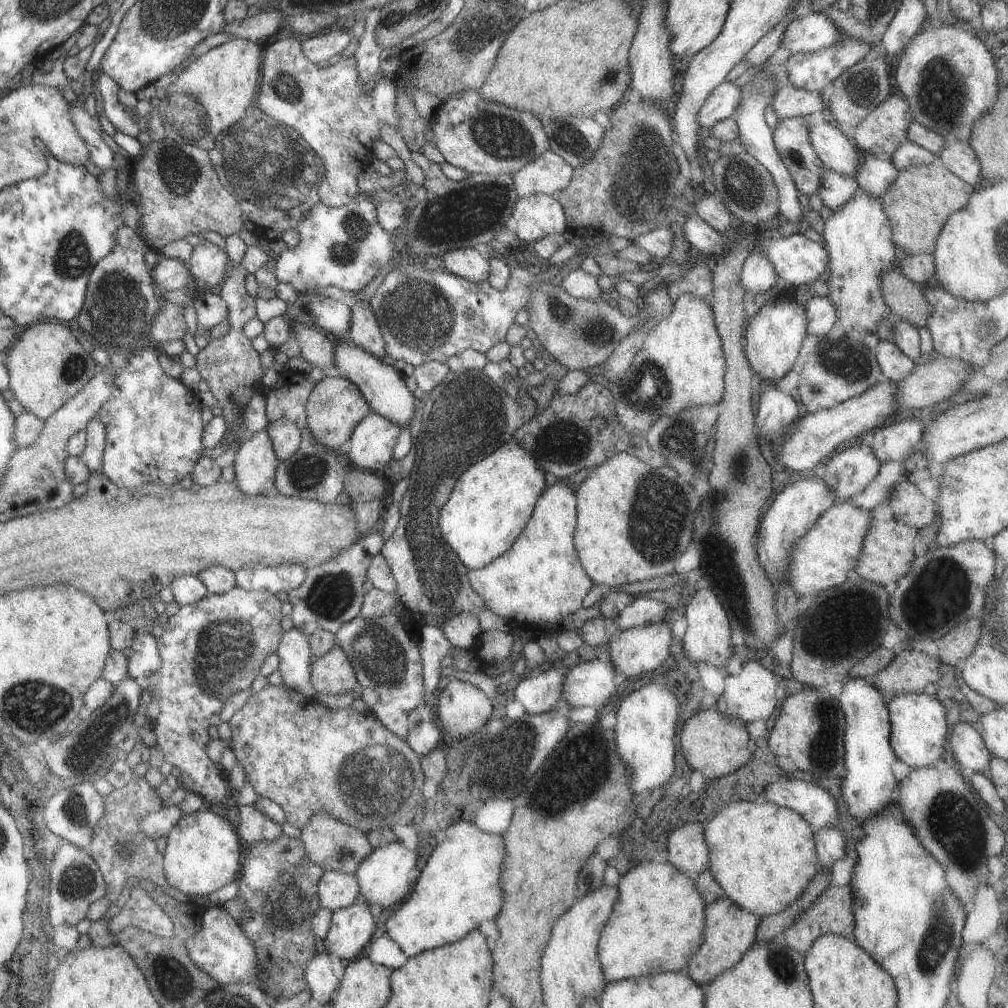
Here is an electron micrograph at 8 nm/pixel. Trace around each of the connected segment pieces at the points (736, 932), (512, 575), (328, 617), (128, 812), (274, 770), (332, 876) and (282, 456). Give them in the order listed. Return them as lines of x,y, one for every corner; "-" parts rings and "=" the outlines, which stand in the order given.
708,870
694,878
694,885
706,902
702,943
688,960
687,966
681,968
681,972
687,974
694,983
701,986
711,982
718,974
732,967
742,957
742,954
755,944
756,930
761,918
738,907
725,897
722,888
714,881
=
557,482
545,487
538,496
525,528
515,542
488,565
466,571
470,589
481,597
484,606
495,614
497,619
505,622
515,620
515,622
533,624
533,626
555,626
553,631
561,630
559,622
581,607
581,600
592,585
577,560
572,543
575,523
576,498
570,485
=
371,529
367,534
363,535
358,541
355,541
349,548
339,551
329,560
321,564
306,569
304,579
299,586
286,592
287,602
292,606
288,617
291,618
291,626
301,630
303,634
309,636
315,630
326,630
331,634
335,634
346,622
357,616
360,606
362,605
363,588
361,584
366,580
366,570
369,561
380,552
383,544
382,536
376,529
=
137,773
127,784
114,788
103,797
104,812
93,827
91,842
86,851
95,861
105,885
104,897
113,903
128,878
151,881
158,887
166,885
162,871
162,854
155,848
153,839
146,837
138,827
138,820
149,811
159,810
161,799
155,789
=
266,684
261,690
249,695
247,702
229,718
226,722
230,726
230,749
233,751
234,758
241,768
243,768
244,780
259,796
260,800
273,801
278,804
284,812
286,821
295,828
301,828
315,813
325,813
333,818
339,819
346,825
355,827
367,834
369,831
381,827
393,825
409,825
417,820
424,804
421,794
421,786
424,781
420,769
420,756
413,752
406,745
404,738
395,736
389,732
371,712
357,712
351,707
340,709
330,709
325,705
320,705
314,698
306,699
302,694
287,688
285,685
=
323,871
317,886
319,907
330,910
349,906
358,895
358,884
354,873
=
278,418
268,422
264,429
278,461
285,460
297,450
301,432
294,422
286,418

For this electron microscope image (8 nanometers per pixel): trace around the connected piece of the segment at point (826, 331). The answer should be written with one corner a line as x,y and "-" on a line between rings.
826,296
809,298
804,305
806,334
827,337
835,329
835,307

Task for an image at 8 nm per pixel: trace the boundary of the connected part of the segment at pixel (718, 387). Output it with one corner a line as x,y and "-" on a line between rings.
683,293
672,302
669,314
647,333
623,375
616,381
608,381
601,375
593,375
590,380
602,384
610,392
616,421
628,431
645,436
647,429
660,416
670,417
692,406
717,404
724,388
723,376
724,358
712,310
705,306
703,299

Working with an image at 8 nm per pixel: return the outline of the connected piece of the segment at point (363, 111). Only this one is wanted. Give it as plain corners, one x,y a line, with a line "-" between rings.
300,38
275,40
262,49
258,91
253,104
267,117
295,129
305,140
307,146
322,162
322,178
318,183
318,202
328,207
338,207
349,202
359,194
357,175
369,167
372,161
371,142
379,138
379,124
383,120
395,118
393,112
393,82
383,80
375,85
371,93
365,96
357,85
358,72
354,57
340,58
335,64
318,68
316,63
309,62
300,49

